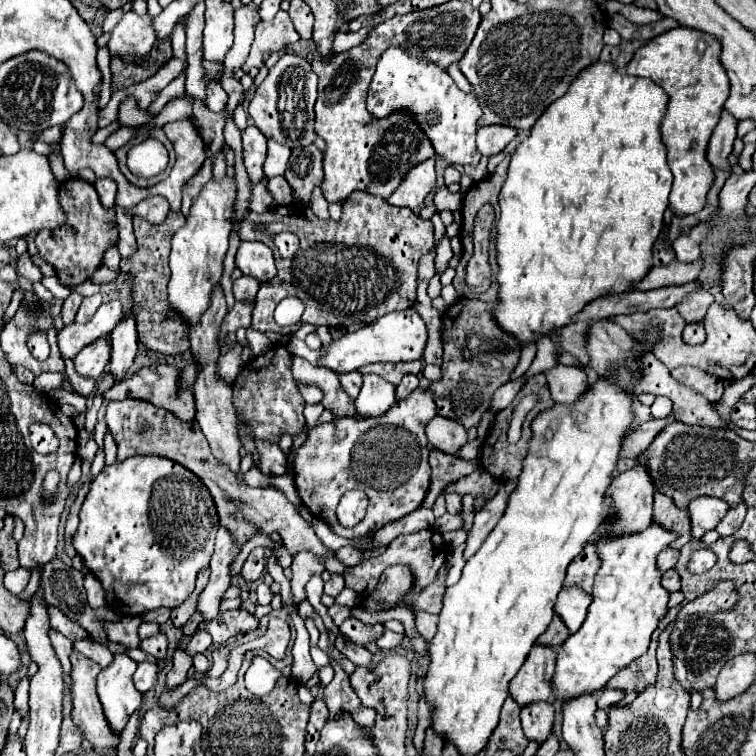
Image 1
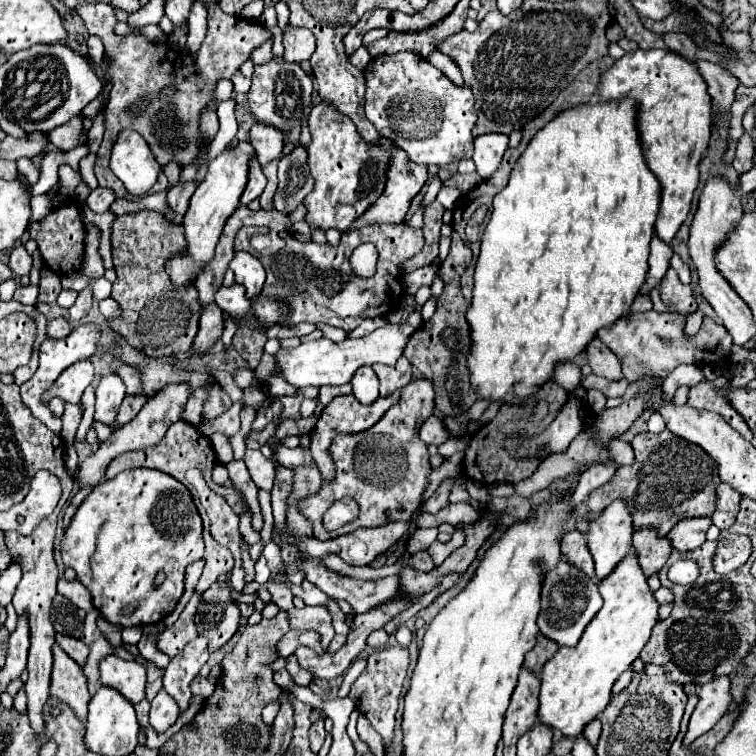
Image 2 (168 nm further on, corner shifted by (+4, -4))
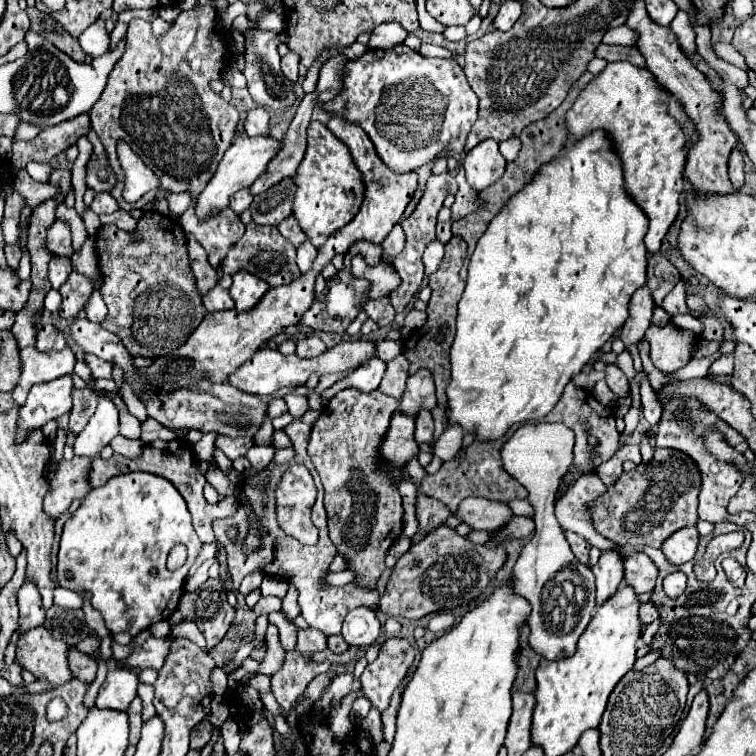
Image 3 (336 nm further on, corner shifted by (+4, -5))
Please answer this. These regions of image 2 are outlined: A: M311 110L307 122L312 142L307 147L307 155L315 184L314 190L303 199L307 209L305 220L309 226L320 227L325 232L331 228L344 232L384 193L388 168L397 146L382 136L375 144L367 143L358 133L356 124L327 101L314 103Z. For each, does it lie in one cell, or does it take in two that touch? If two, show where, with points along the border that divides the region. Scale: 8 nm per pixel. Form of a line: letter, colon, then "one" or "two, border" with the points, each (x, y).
A: one

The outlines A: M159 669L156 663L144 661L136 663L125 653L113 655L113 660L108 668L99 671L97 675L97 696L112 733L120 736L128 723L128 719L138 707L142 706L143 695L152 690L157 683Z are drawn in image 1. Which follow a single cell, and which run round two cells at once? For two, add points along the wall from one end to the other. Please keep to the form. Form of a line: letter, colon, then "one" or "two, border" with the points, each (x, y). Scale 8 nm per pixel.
A: two, border (137, 664), (131, 679), (135, 688), (143, 694)

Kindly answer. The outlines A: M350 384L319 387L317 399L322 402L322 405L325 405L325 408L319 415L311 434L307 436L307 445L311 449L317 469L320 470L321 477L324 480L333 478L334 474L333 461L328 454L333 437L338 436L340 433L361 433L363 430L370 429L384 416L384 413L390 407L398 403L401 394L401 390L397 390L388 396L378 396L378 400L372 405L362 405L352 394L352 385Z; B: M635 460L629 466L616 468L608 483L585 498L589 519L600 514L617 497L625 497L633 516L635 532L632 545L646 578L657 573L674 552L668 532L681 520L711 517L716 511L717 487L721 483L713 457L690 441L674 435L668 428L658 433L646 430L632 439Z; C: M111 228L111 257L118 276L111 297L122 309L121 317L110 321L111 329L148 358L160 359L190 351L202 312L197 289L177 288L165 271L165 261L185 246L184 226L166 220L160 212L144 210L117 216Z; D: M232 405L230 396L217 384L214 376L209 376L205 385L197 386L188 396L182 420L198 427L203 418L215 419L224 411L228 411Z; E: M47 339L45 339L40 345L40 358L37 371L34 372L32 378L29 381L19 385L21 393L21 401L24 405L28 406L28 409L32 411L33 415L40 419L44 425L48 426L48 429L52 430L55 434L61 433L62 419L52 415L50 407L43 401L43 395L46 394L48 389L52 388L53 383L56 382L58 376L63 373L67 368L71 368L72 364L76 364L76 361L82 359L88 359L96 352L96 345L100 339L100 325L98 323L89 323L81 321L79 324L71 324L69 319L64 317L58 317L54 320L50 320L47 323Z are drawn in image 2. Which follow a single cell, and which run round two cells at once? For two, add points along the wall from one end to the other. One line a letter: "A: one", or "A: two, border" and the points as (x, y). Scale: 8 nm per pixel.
A: two, border (351, 394), (335, 396), (325, 405)
B: two, border (635, 530), (642, 526), (652, 526), (659, 534), (666, 536)
C: one
D: two, border (217, 384), (211, 388), (203, 403), (201, 413), (203, 417)
E: two, border (74, 325), (65, 336), (48, 338)

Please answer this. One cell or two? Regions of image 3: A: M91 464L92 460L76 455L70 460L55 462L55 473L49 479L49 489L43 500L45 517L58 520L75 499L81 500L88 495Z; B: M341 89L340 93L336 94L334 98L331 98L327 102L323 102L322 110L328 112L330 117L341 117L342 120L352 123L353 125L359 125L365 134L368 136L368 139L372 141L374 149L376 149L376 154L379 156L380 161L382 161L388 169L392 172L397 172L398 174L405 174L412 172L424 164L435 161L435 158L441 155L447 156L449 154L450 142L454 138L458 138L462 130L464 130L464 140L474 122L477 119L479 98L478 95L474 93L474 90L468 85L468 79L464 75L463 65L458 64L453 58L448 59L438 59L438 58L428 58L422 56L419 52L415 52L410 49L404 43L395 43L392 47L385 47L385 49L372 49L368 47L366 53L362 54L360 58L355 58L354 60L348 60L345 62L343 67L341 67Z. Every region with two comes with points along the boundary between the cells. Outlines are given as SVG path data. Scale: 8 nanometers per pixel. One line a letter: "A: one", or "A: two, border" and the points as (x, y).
A: one
B: one

